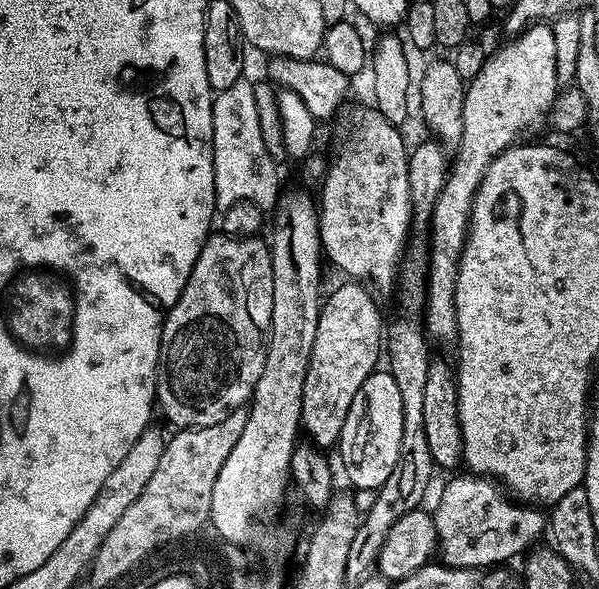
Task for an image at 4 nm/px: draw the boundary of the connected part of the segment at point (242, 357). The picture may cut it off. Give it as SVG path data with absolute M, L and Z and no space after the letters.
M209 235L178 302L164 318L160 364L156 367L156 404L177 429L214 426L214 422L222 422L231 411L245 407L252 399L262 366L266 366L274 306L272 250L260 239L259 235Z

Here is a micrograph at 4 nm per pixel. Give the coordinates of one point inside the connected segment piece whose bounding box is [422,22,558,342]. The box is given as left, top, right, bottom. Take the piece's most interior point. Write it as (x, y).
(515, 90)

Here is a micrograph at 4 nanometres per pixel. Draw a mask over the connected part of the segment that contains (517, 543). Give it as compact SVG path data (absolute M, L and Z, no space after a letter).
M463 474L448 480L440 492L440 501L432 512L432 521L436 527L438 556L451 568L479 568L487 570L507 565L507 560L523 557L537 543L540 535L546 532L546 516L539 507L529 506L509 498L498 487L495 480L486 476Z

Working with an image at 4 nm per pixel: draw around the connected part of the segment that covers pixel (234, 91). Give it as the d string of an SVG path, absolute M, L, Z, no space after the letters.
M241 77L234 85L217 93L212 101L212 153L214 154L214 184L216 207L229 209L240 201L254 202L265 212L275 209L282 192L276 172L277 161L268 154L265 138L258 118L257 102L254 101L253 81Z

